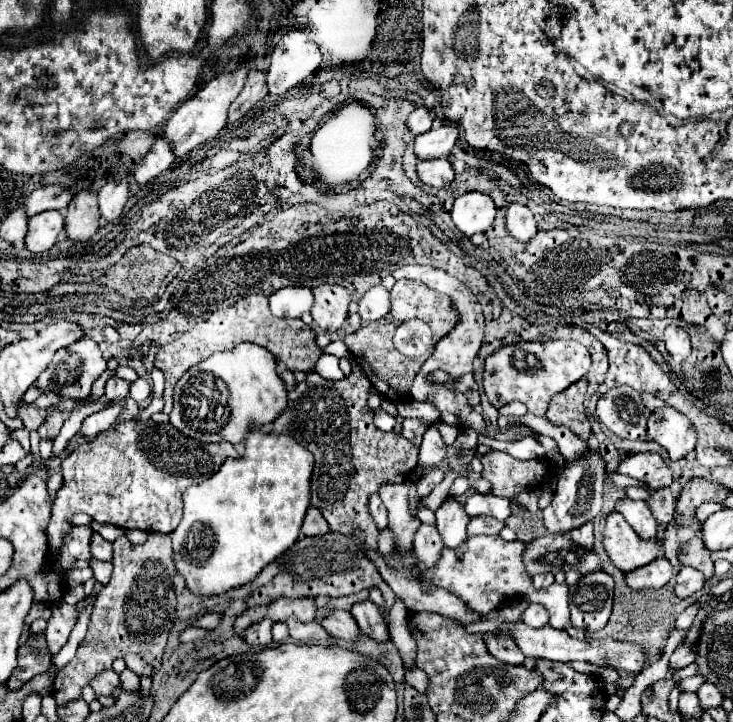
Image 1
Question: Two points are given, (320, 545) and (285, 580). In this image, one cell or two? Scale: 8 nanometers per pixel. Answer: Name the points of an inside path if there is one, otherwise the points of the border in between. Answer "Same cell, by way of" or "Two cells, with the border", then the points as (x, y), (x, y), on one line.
Same cell, by way of (298, 559)

